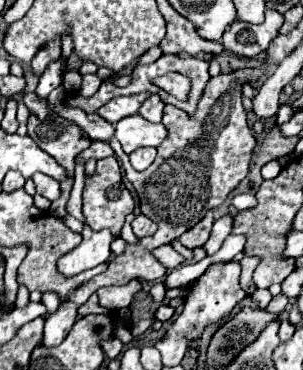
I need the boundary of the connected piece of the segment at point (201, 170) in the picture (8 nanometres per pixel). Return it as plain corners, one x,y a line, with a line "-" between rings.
244,68
210,78
194,114
188,114
176,106
164,108
162,124
168,130
168,138
157,147
156,160
148,170
134,172
134,168
124,162
124,158
120,160
124,164
126,178
138,192
140,212
152,218
158,224
158,230
156,234
142,238
136,244
126,244
124,252
108,262
106,272
94,276
86,284
80,284
68,294
68,298
58,306
56,312
48,314
44,324
44,346
56,346
66,338
76,322
76,310
100,286
122,286
130,280
160,280
166,274
166,268
152,256
152,250
164,244
172,244
176,238
180,238
186,230
190,230
204,218
206,210
220,206
226,196
242,182
242,178
248,174
248,164
256,140
252,136
252,130
248,128
246,116
236,116
234,112
244,112
242,84
258,80
262,74
262,70

